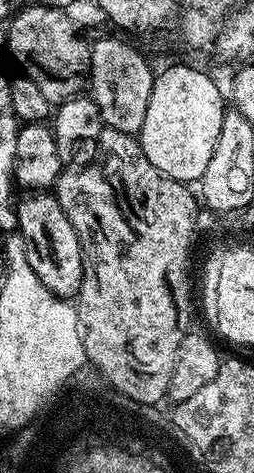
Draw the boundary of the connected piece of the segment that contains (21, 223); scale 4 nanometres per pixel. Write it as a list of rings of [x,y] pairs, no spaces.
[[[30,191],[25,196],[26,198],[16,205],[16,233],[22,238],[26,248],[28,267],[36,271],[36,279],[40,279],[40,283],[44,283],[48,291],[58,297],[77,298],[78,289],[82,286],[82,248],[72,223],[68,223],[68,215],[64,215],[64,207],[60,207],[57,197],[50,191]]]

